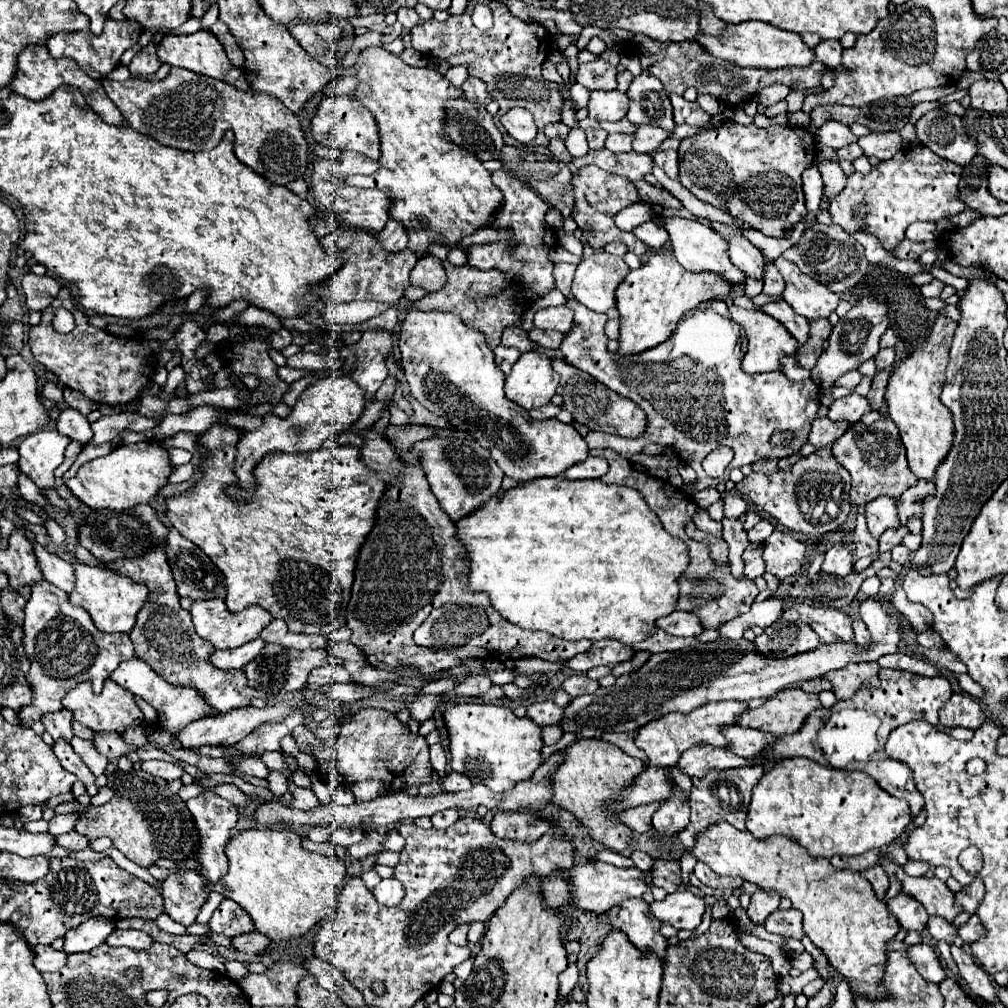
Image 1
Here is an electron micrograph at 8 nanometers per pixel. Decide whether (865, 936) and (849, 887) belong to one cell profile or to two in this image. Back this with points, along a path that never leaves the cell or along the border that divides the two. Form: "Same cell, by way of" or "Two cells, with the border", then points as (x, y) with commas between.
Same cell, by way of (850, 914)

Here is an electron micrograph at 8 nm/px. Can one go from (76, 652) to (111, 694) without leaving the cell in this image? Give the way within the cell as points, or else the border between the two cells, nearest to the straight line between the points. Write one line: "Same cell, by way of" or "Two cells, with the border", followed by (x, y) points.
Two cells, with the border (63, 698), (68, 694), (68, 691), (71, 691), (82, 681), (89, 681), (91, 686), (93, 686), (93, 692), (100, 694), (104, 681), (110, 678)

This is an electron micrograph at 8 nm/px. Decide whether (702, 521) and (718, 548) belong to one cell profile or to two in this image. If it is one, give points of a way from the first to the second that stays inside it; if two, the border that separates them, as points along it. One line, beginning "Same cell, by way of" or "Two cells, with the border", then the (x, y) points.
Two cells, with the border (693, 522), (694, 525), (696, 525), (696, 527), (700, 529), (700, 531), (704, 531), (704, 533), (709, 533), (714, 537), (722, 538)

